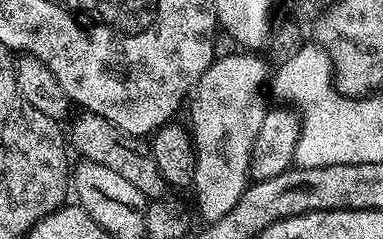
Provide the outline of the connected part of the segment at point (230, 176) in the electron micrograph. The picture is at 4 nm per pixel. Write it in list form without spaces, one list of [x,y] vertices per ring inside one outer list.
[[[259,54],[239,55],[243,56],[220,55],[215,59],[205,74],[201,74],[189,100],[189,131],[195,150],[193,189],[200,206],[211,212],[212,221],[229,214],[246,191],[249,185],[247,162],[250,150],[269,109],[267,104],[263,105],[269,68],[267,72]]]

